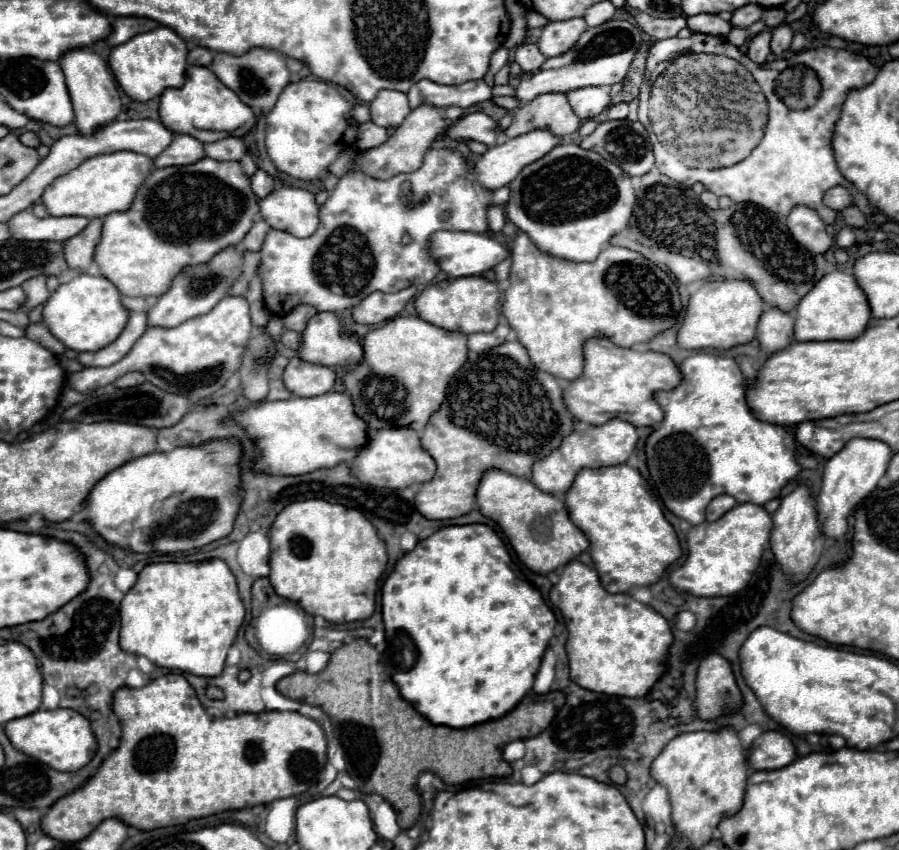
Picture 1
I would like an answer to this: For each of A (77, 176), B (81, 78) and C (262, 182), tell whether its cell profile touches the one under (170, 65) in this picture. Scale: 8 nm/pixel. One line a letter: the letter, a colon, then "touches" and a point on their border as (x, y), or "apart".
A: apart
B: touches (113, 76)
C: apart

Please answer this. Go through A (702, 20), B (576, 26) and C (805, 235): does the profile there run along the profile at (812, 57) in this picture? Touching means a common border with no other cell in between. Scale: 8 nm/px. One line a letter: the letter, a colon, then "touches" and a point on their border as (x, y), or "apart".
A: touches (710, 35)
B: apart
C: touches (811, 209)

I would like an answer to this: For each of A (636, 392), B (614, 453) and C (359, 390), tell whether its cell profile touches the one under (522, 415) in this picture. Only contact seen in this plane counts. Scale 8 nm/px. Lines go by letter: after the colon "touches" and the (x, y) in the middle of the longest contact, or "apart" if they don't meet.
A: touches (566, 404)
B: touches (548, 455)
C: touches (446, 391)

